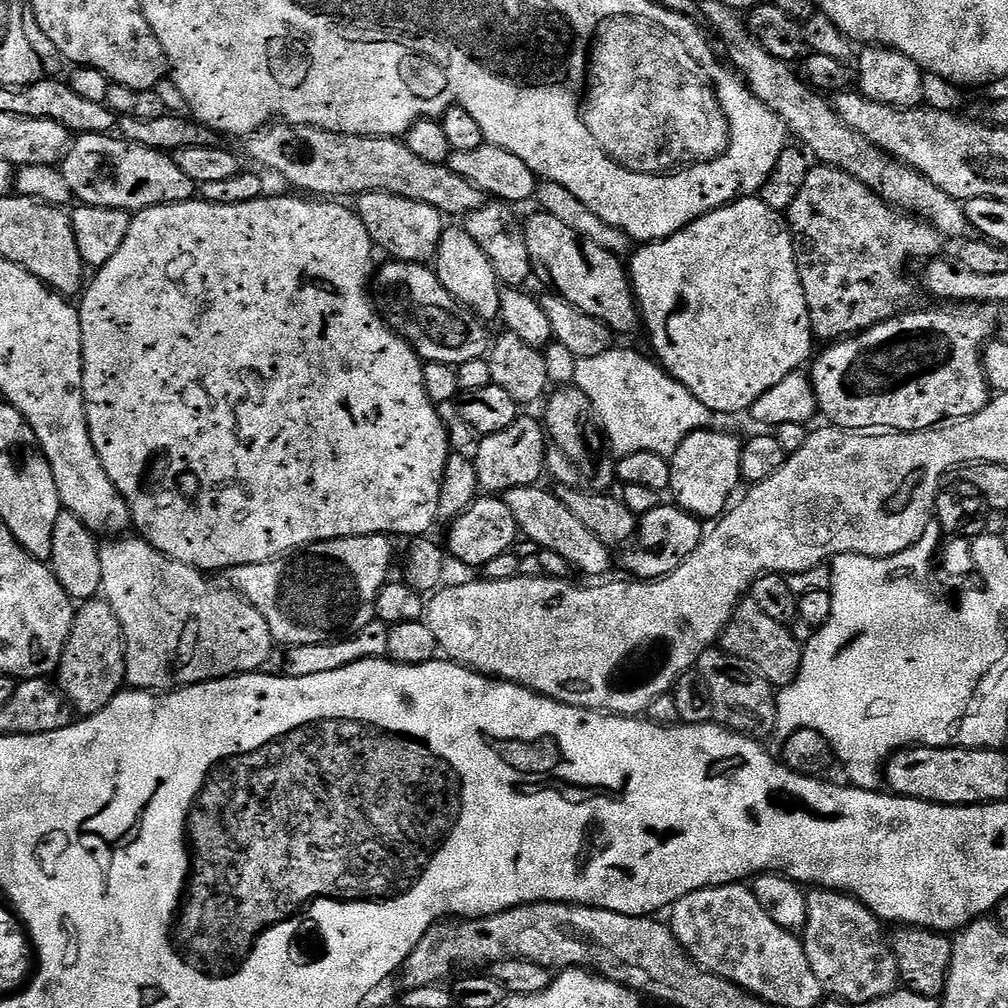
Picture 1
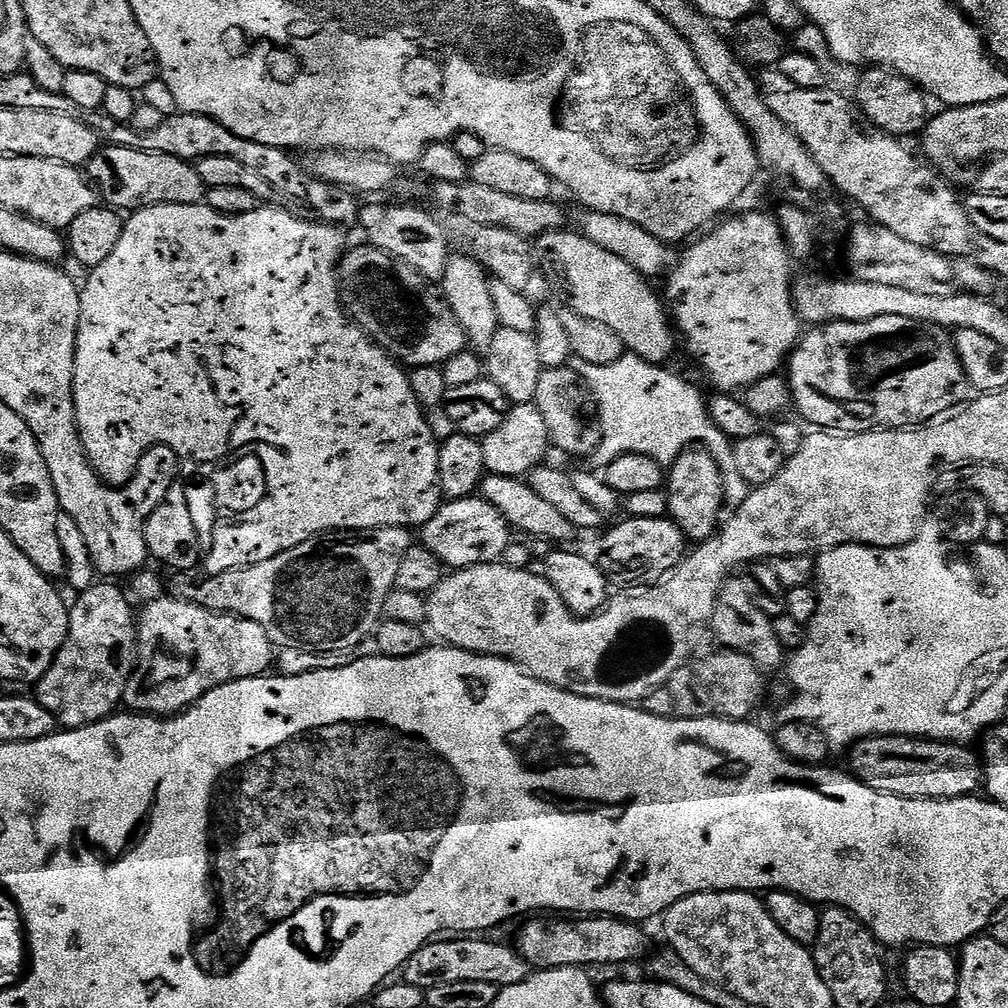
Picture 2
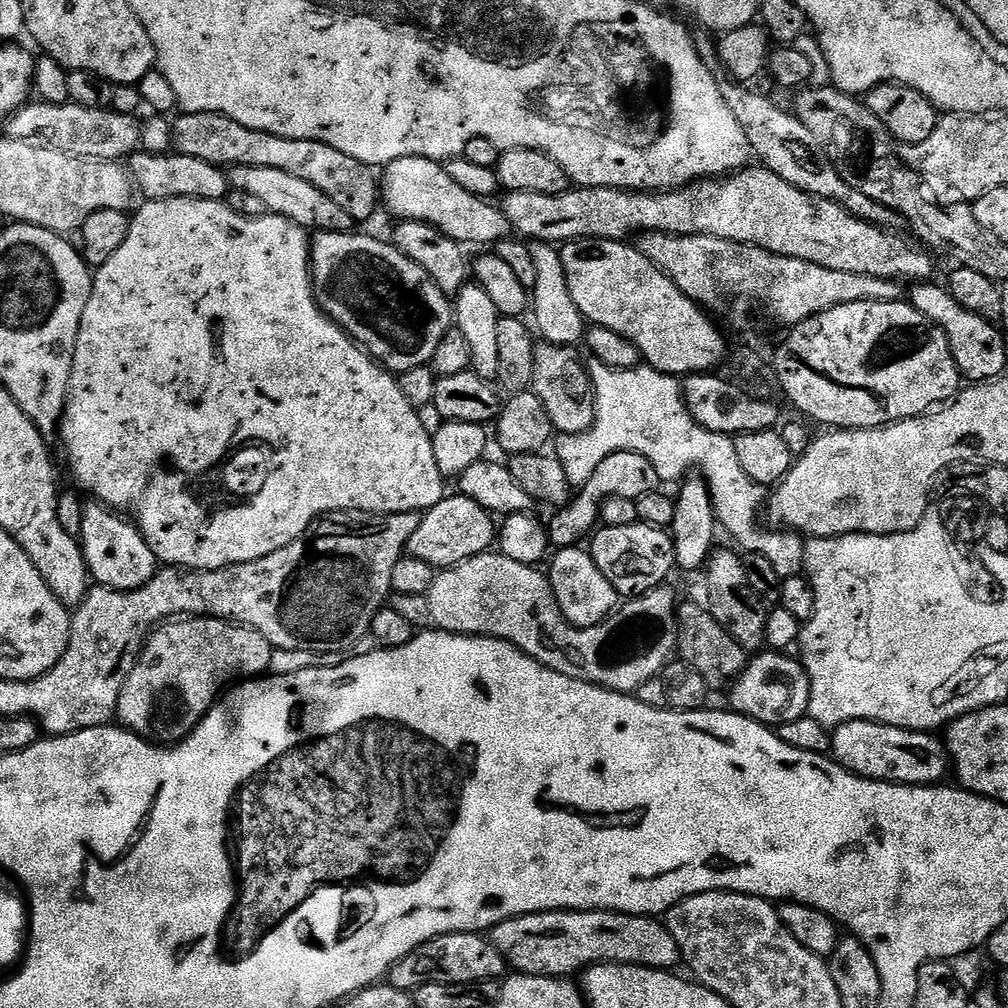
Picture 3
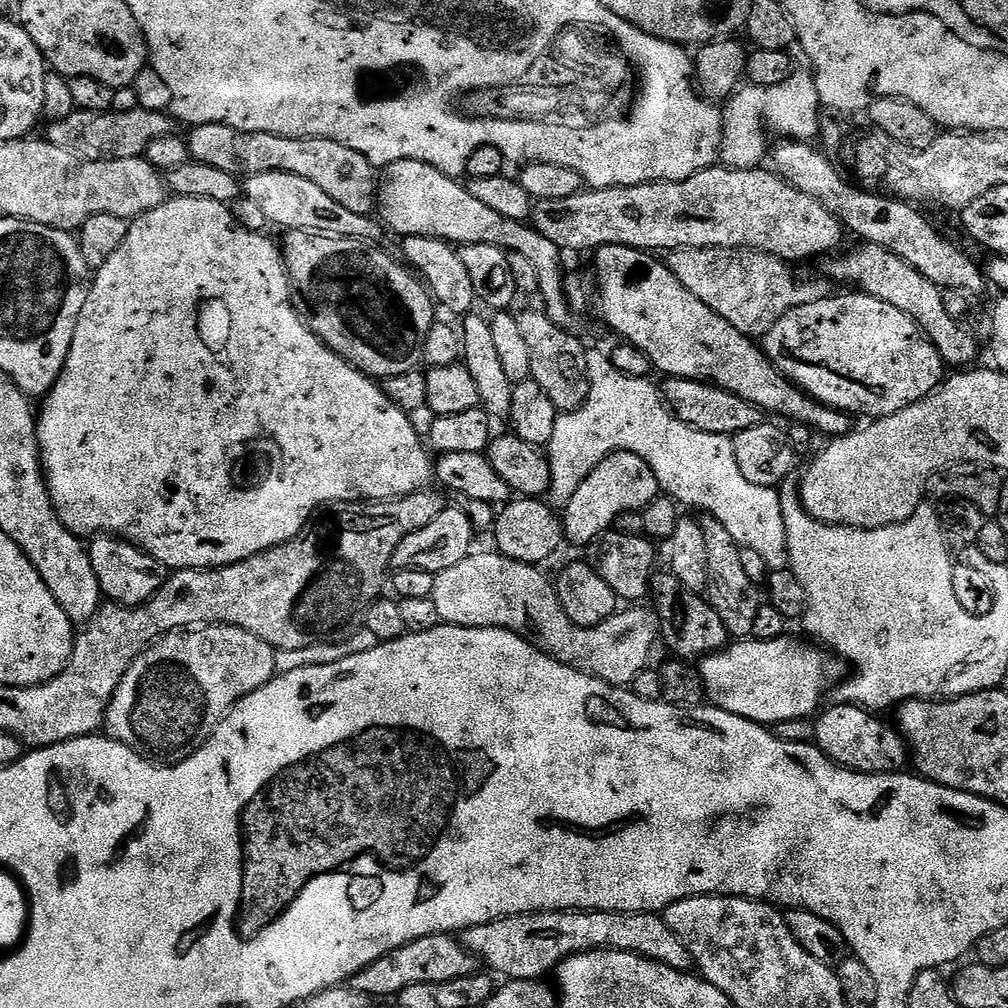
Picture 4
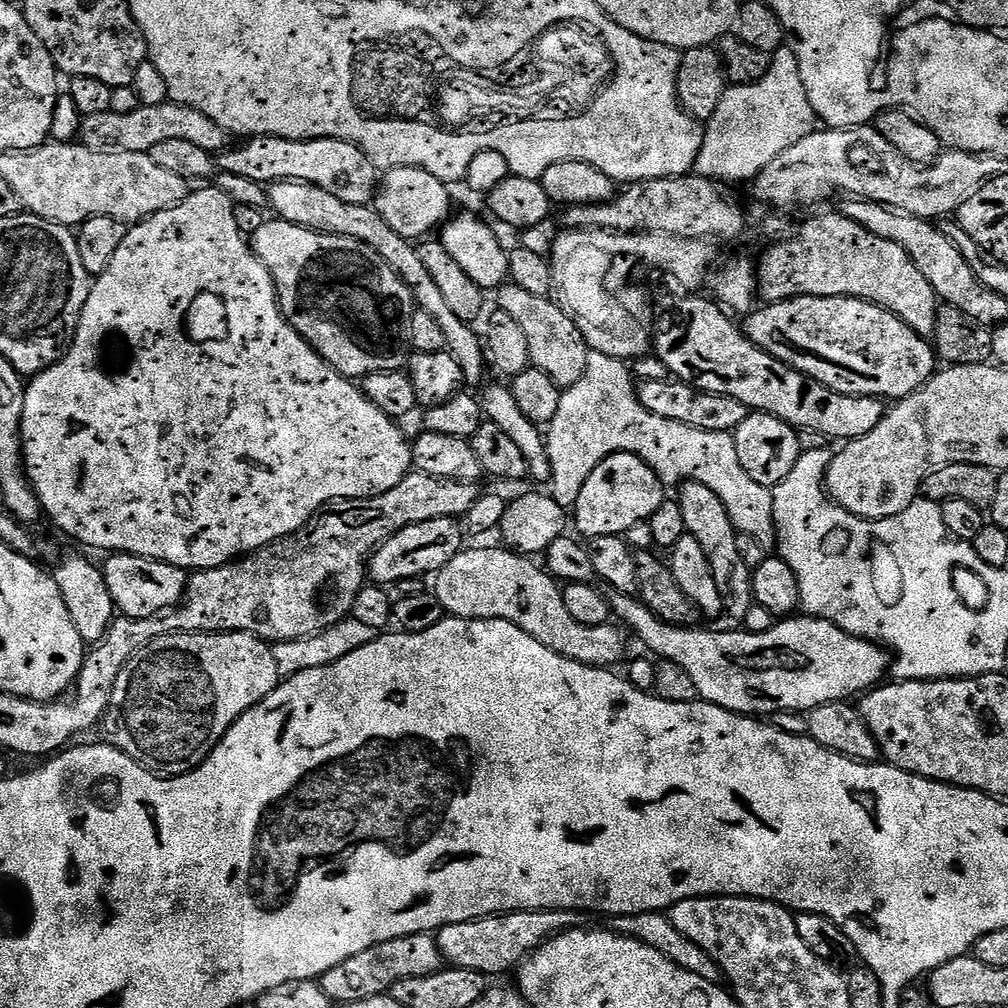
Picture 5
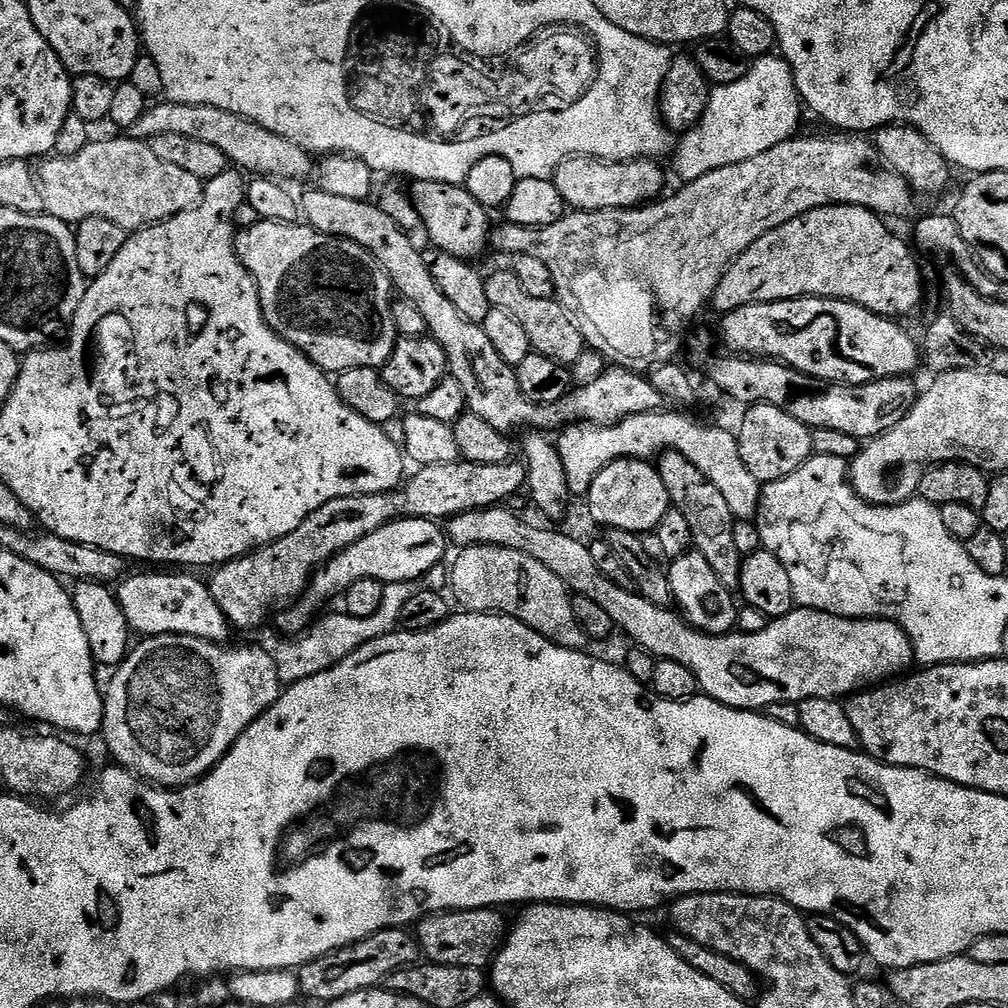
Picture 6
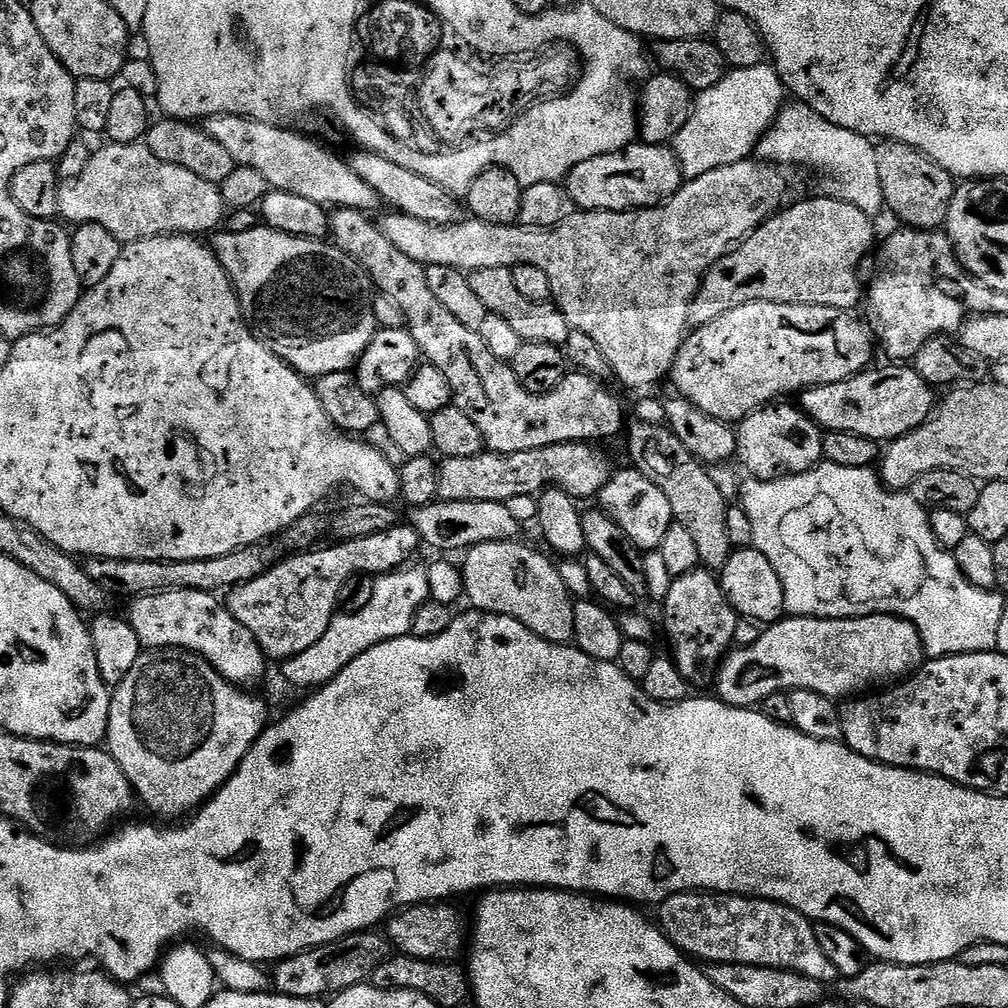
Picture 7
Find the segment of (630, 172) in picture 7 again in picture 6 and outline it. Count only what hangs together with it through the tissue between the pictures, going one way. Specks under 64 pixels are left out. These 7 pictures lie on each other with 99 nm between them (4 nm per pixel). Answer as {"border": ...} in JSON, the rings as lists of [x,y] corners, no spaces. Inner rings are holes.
{"border":[[[572,156],[556,167],[554,179],[565,205],[577,212],[635,208],[655,201],[665,191],[664,172],[656,164],[659,163],[655,159],[628,160],[625,164],[614,164],[594,156]]]}

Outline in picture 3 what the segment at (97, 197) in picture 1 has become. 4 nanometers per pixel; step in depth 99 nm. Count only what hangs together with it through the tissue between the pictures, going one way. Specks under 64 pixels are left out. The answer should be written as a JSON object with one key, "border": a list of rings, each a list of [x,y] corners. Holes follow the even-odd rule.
{"border":[[[135,151],[127,161],[129,176],[134,181],[137,193],[144,195],[145,201],[169,200],[170,198],[194,198],[195,200],[223,201],[230,191],[228,174],[217,164],[202,162],[202,158],[190,158],[190,154],[173,151],[171,154],[150,154]]]}

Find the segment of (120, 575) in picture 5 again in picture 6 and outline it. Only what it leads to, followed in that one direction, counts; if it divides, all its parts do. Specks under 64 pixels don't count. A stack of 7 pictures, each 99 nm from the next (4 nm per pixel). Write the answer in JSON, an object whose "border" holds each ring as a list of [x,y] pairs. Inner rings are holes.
{"border":[[[148,570],[145,576],[125,575],[115,589],[116,600],[122,606],[124,617],[133,633],[141,632],[141,637],[149,636],[189,636],[199,640],[209,640],[212,644],[224,644],[227,641],[230,625],[217,608],[212,598],[209,585],[199,580],[199,575],[179,576],[176,570]]]}

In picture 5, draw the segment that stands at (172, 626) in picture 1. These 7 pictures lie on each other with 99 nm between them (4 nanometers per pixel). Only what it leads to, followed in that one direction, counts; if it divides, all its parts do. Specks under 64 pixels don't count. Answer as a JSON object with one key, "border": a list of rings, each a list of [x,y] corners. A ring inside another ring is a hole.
{"border":[[[175,632],[150,642],[118,674],[114,694],[104,712],[102,729],[107,743],[122,750],[146,770],[165,778],[194,770],[214,751],[218,742],[254,706],[282,682],[271,647],[248,632]]]}

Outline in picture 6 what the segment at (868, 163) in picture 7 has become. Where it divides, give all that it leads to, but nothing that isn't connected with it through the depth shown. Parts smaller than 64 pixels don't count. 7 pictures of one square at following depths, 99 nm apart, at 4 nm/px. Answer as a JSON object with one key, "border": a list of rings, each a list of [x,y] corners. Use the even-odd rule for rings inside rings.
{"border":[[[776,54],[757,57],[738,82],[711,89],[702,118],[679,139],[676,172],[680,182],[697,181],[711,170],[744,162],[791,139],[797,133],[800,112],[802,101],[789,64]]]}

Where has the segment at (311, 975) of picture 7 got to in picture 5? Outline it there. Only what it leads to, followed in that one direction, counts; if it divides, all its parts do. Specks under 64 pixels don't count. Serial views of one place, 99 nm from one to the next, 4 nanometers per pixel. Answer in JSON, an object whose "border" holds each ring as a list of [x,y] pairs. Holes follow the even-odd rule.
{"border":[[[419,932],[406,934],[402,938],[390,938],[390,942],[370,946],[370,950],[362,950],[362,954],[346,958],[346,962],[338,962],[338,966],[330,966],[326,974],[318,977],[318,983],[335,1005],[350,1006],[375,996],[389,995],[393,986],[405,978],[424,978],[426,974],[438,974],[445,967],[446,961],[435,935]]]}

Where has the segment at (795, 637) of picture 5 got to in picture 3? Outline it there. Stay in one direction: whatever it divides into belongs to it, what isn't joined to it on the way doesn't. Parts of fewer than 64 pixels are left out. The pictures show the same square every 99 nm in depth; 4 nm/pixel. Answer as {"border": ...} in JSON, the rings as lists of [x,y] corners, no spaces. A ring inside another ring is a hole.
{"border":[[[771,650],[753,655],[731,685],[731,711],[769,726],[779,726],[804,718],[808,711],[810,682],[803,663],[799,659],[791,660],[790,657],[791,655]]]}

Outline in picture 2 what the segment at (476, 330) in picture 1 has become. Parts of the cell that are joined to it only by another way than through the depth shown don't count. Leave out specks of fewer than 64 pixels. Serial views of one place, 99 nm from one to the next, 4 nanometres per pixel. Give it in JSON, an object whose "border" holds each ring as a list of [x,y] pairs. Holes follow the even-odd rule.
{"border":[[[367,242],[361,244],[361,248],[349,247],[340,257],[338,265],[340,299],[344,311],[352,317],[352,323],[357,324],[389,356],[409,369],[431,364],[442,366],[454,354],[465,351],[464,331],[458,318],[454,318],[454,310],[448,305],[443,291],[433,281],[396,256],[386,254]]]}

